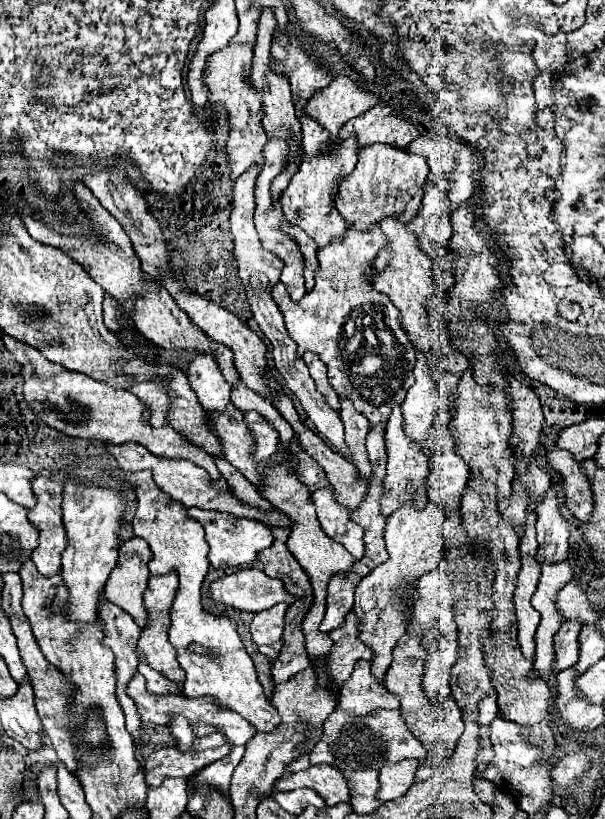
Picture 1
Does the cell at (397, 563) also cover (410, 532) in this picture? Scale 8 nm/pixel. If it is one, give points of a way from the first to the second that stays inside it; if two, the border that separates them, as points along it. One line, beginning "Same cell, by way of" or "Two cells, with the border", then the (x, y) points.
Same cell, by way of (401, 547)

